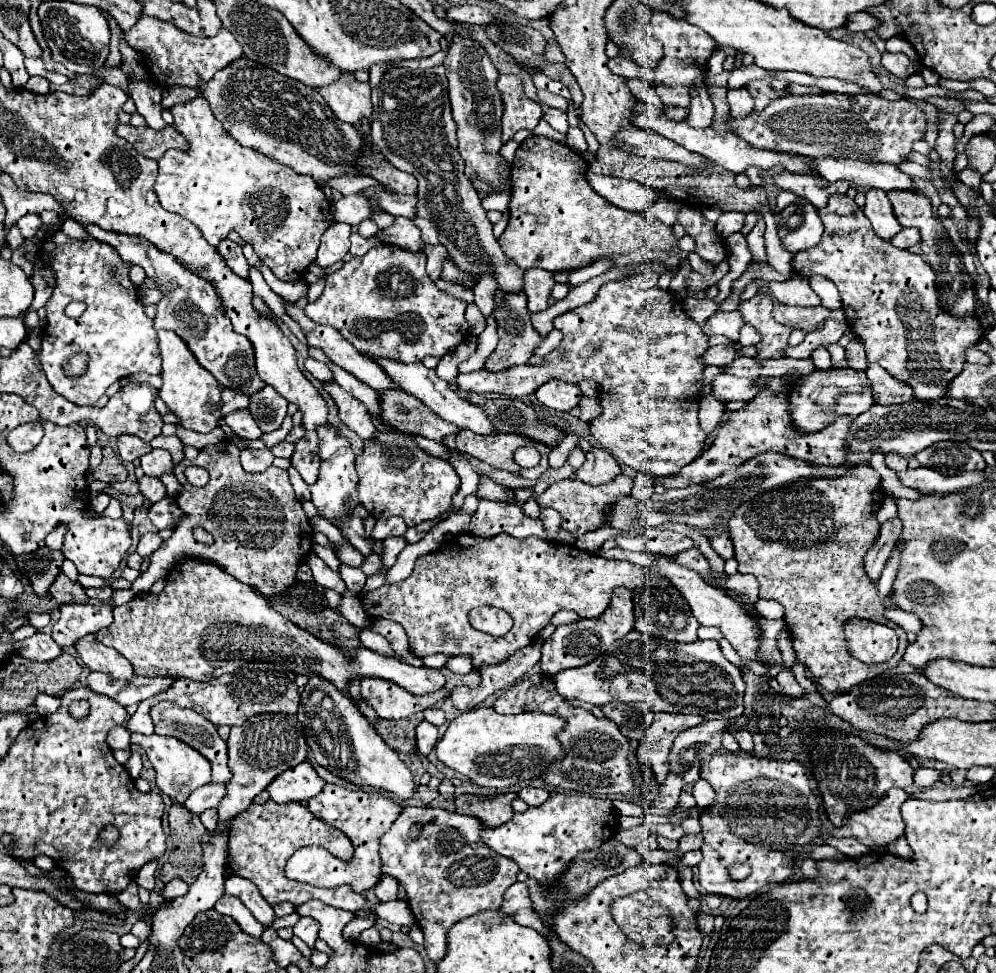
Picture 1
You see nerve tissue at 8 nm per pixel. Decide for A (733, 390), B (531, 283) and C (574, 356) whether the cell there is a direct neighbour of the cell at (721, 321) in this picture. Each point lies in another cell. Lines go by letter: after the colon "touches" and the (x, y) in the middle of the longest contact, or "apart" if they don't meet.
A: apart
B: apart
C: touches (704, 332)

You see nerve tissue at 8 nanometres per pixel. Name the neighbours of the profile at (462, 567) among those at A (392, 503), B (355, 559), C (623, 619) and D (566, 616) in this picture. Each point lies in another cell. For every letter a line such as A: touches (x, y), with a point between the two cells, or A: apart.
A: apart
B: apart
C: touches (610, 602)
D: touches (564, 609)

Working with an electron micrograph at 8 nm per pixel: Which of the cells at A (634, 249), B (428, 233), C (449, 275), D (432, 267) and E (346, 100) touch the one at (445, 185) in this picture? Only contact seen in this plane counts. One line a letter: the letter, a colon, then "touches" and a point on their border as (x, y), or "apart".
A: touches (509, 256)
B: touches (433, 225)
C: touches (460, 269)
D: touches (445, 248)
E: touches (372, 104)

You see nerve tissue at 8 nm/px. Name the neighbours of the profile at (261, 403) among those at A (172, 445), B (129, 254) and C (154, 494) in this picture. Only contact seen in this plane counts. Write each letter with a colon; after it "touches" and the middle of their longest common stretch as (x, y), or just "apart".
A: apart
B: touches (257, 391)
C: apart

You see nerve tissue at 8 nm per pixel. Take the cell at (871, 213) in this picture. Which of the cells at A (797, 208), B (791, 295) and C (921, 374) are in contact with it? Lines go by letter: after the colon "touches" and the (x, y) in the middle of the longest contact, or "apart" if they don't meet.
A: apart
B: apart
C: touches (873, 228)

